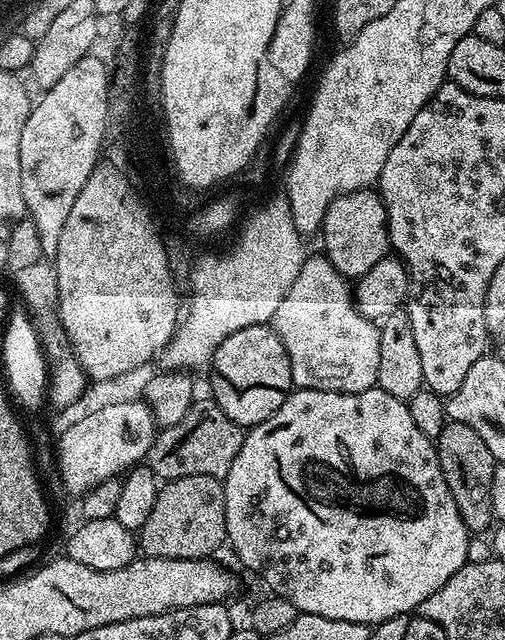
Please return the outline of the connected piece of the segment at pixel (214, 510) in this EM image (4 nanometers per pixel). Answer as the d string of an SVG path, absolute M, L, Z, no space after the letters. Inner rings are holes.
M193 474L189 478L168 480L162 485L153 502L153 510L149 518L145 518L145 526L138 529L137 544L143 556L160 556L174 560L201 560L214 557L219 547L227 544L227 527L225 526L225 494L223 481L218 476Z

